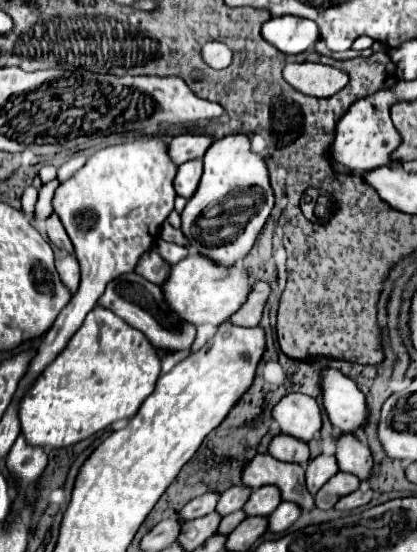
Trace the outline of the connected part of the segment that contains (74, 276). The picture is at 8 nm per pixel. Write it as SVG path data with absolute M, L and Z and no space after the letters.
M64 255L56 261L56 271L62 279L62 283L66 285L66 289L70 289L70 293L74 295L78 291L78 283L80 283L80 267L74 255Z

